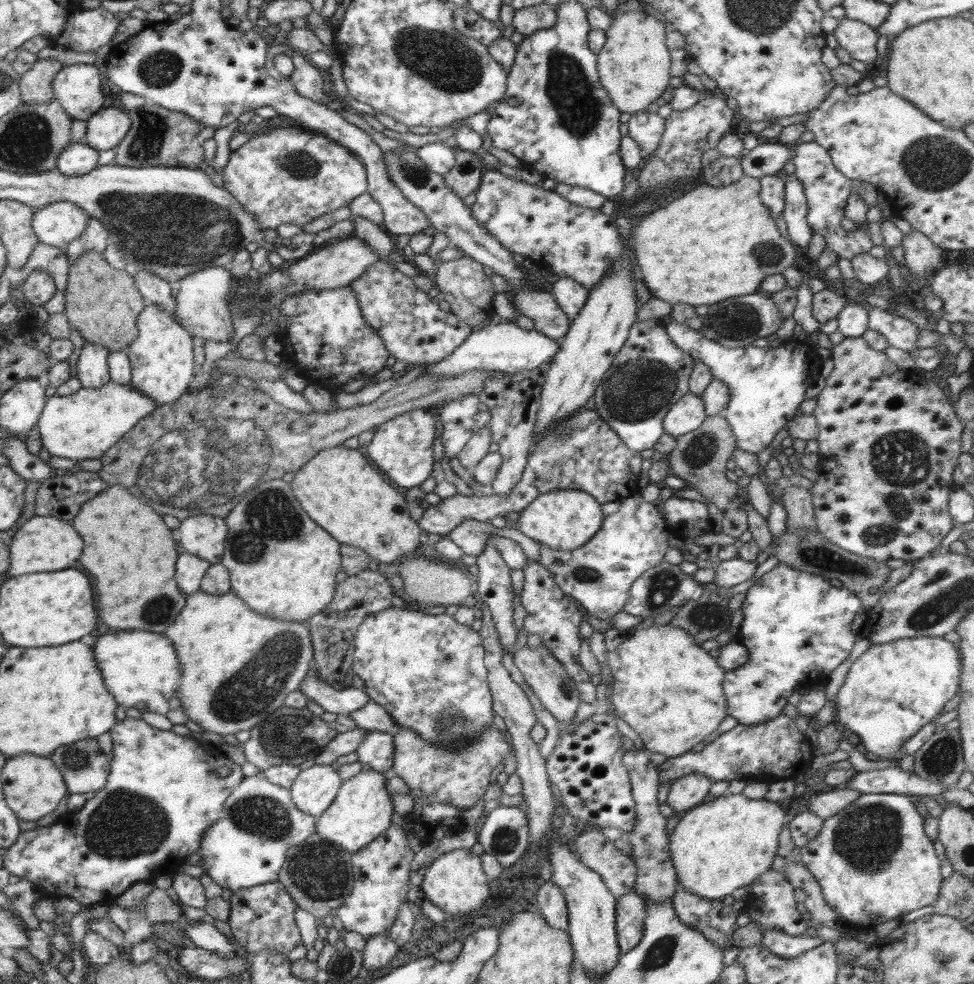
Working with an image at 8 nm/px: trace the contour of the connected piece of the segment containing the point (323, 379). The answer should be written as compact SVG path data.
M349 286L328 290L309 288L299 294L284 296L279 311L288 319L286 334L277 335L283 348L279 355L285 359L287 365L296 368L307 382L319 383L328 390L334 391L354 379L361 378L364 381L374 379L385 367L389 352L380 335L362 318L358 299Z

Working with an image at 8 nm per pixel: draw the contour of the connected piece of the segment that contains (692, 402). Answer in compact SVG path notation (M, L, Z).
M686 393L669 408L663 420L666 434L674 437L696 430L707 417L701 396Z

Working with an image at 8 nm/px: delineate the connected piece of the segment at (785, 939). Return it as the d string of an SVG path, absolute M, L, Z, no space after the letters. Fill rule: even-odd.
M772 929L763 930L761 941L767 952L772 952L772 954L788 960L820 946L823 942L822 937L812 937L810 934L790 936L785 932Z

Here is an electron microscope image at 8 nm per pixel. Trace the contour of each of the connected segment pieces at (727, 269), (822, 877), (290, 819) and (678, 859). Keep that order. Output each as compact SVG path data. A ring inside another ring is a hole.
M744 174L726 187L712 187L700 180L679 197L665 202L656 212L644 216L636 224L632 237L636 264L651 295L671 305L682 302L694 307L710 306L732 296L756 293L766 276L796 267L796 246L782 238L770 209L760 199L760 190L759 179Z
M861 794L844 810L824 819L818 836L800 847L800 862L814 875L828 906L860 931L891 925L898 916L934 904L941 882L940 863L933 841L924 833L925 819L903 794Z
M262 772L245 776L240 784L237 784L232 792L229 792L218 822L214 826L208 827L201 836L196 853L202 858L203 864L189 865L185 862L180 867L180 871L197 879L200 879L203 874L208 874L216 884L222 888L228 888L232 892L276 881L288 849L315 833L316 818L298 810L293 804L290 794L290 789L270 782Z
M726 793L716 797L707 804L702 803L689 811L686 811L681 815L680 822L678 822L678 825L674 828L668 841L668 848L671 854L672 864L676 871L677 882L679 882L686 890L689 890L698 896L703 896L708 900L722 900L724 896L732 894L734 890L738 890L738 888L742 888L742 886L751 885L761 874L764 874L764 872L771 869L772 862L774 862L774 858L776 858L776 852L778 852L778 834L780 834L780 831L784 828L784 818L786 818L786 810L781 806L780 802L774 803L766 801L764 798L750 799L742 793L734 795Z

